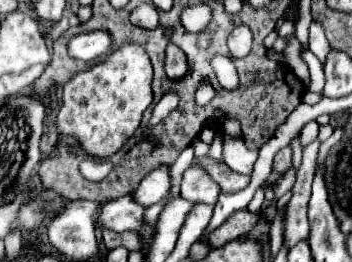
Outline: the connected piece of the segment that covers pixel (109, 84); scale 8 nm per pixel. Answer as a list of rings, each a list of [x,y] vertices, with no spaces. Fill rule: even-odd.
[[[127,42],[111,52],[103,62],[89,70],[77,72],[63,86],[63,104],[57,114],[59,138],[69,136],[93,158],[109,158],[135,134],[141,124],[141,116],[153,102],[153,68],[143,46]]]

